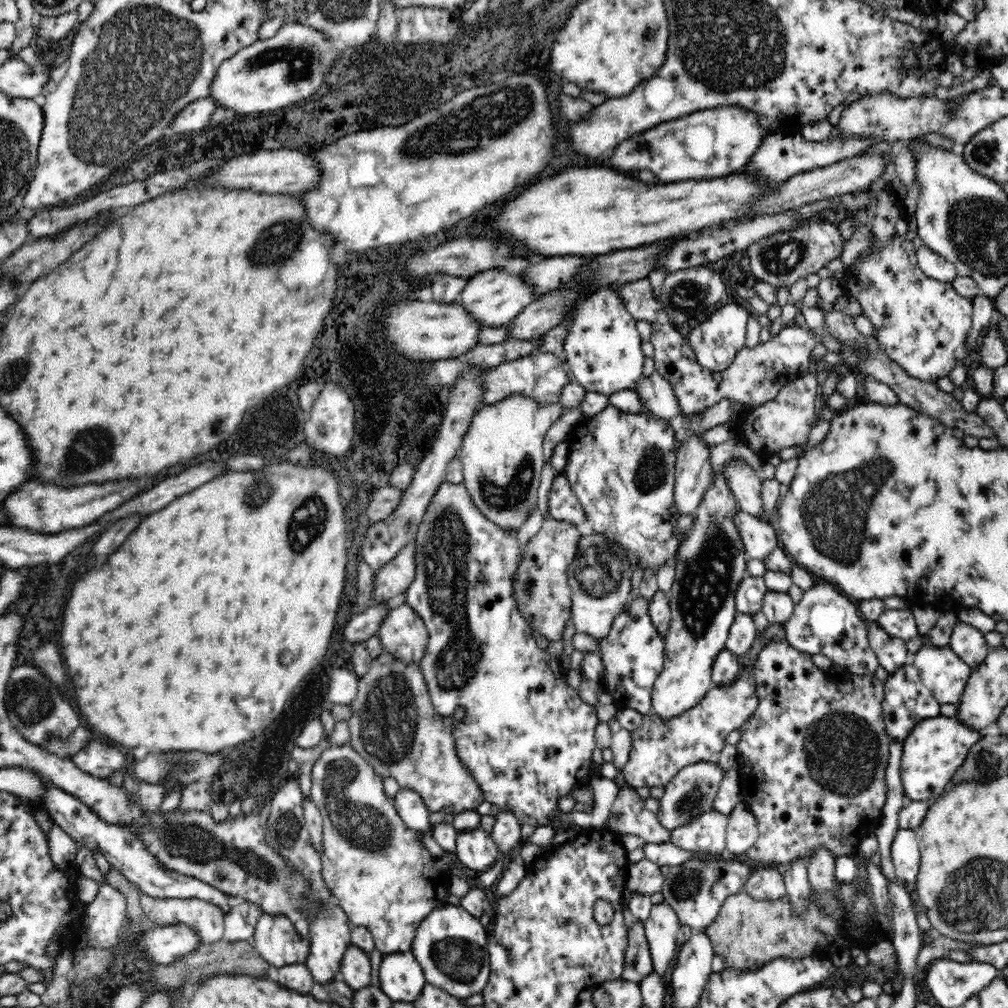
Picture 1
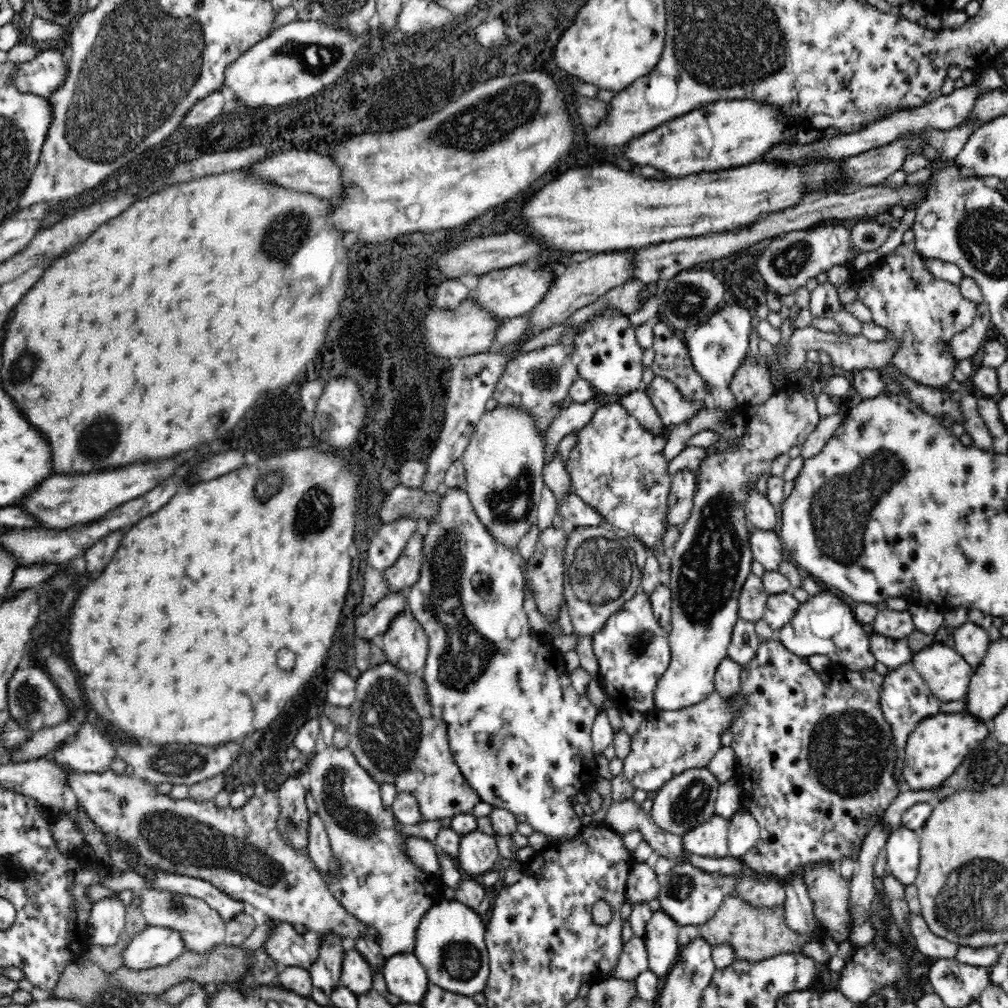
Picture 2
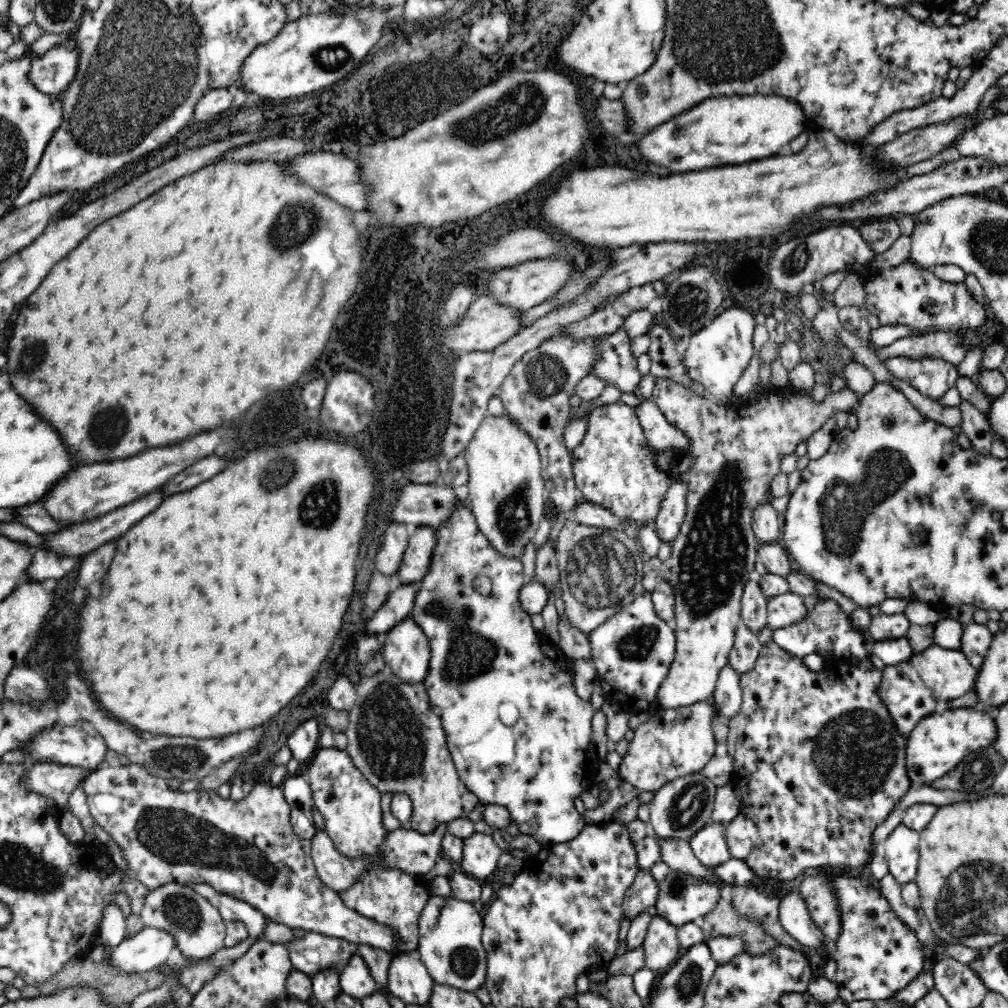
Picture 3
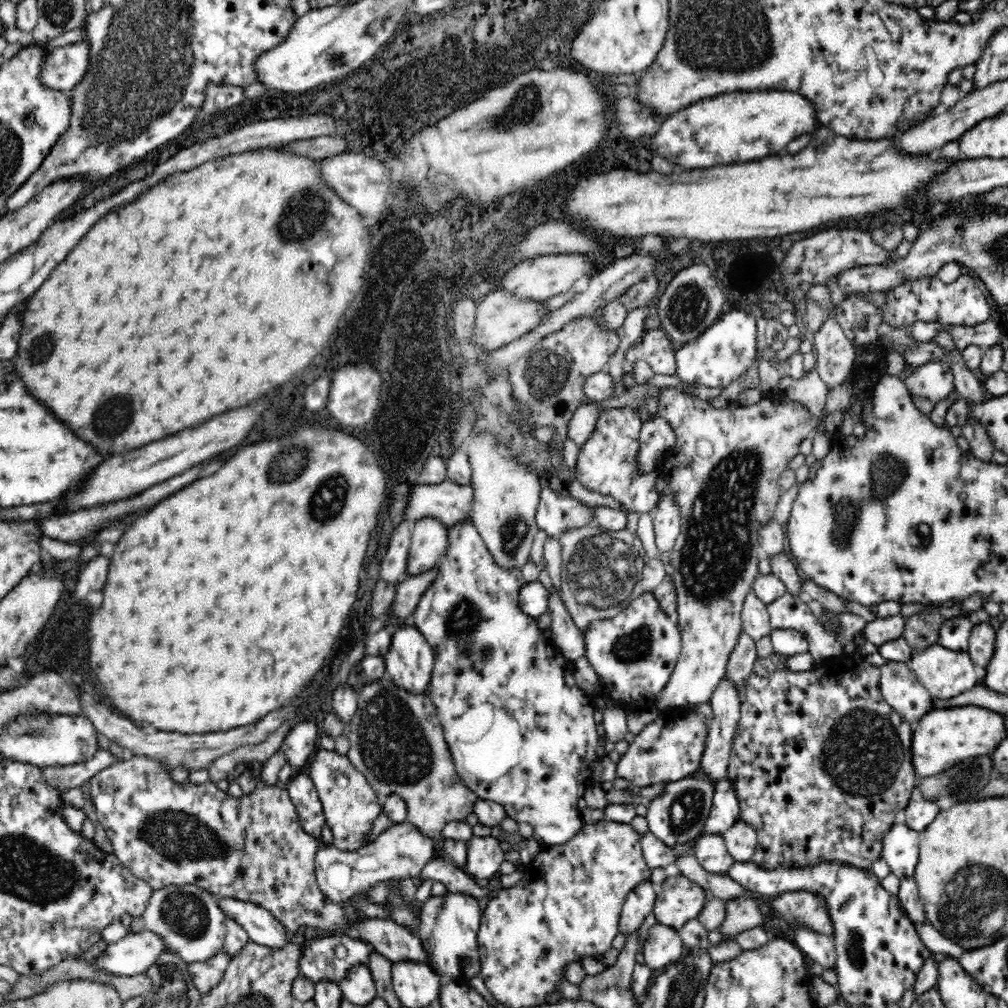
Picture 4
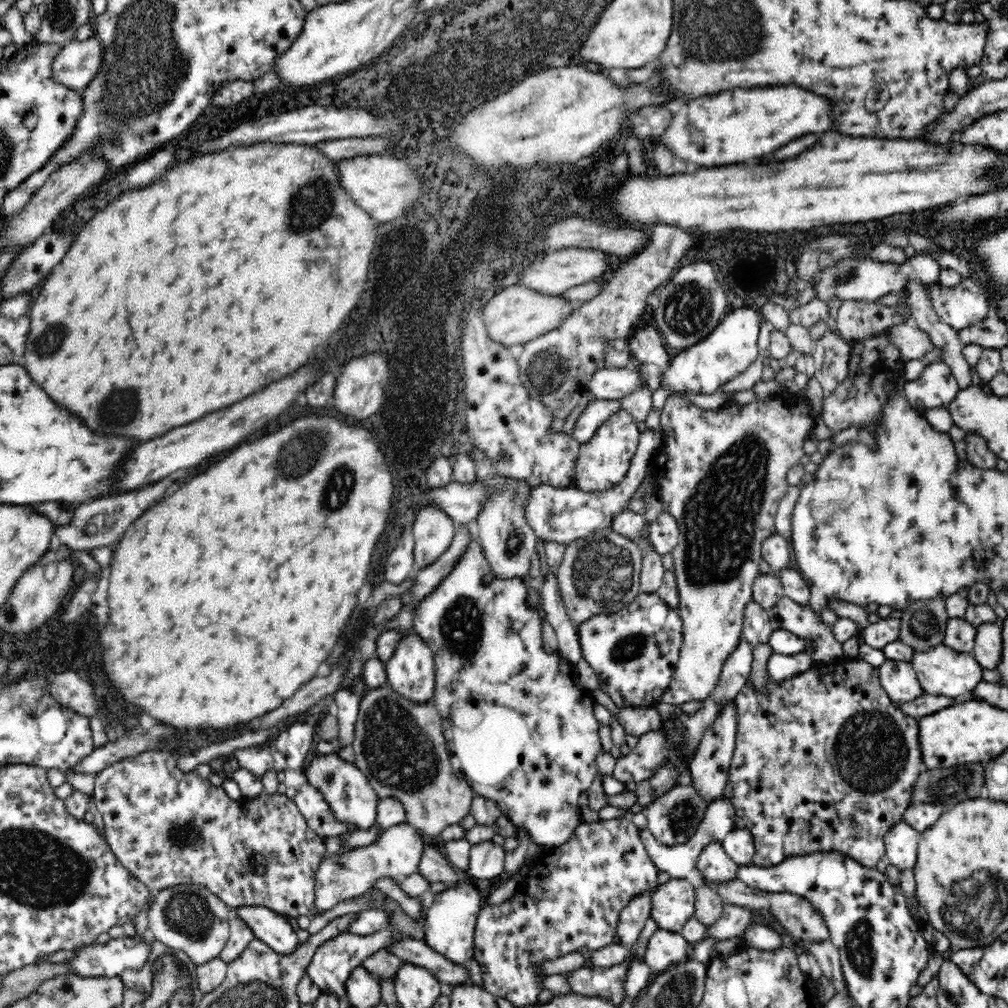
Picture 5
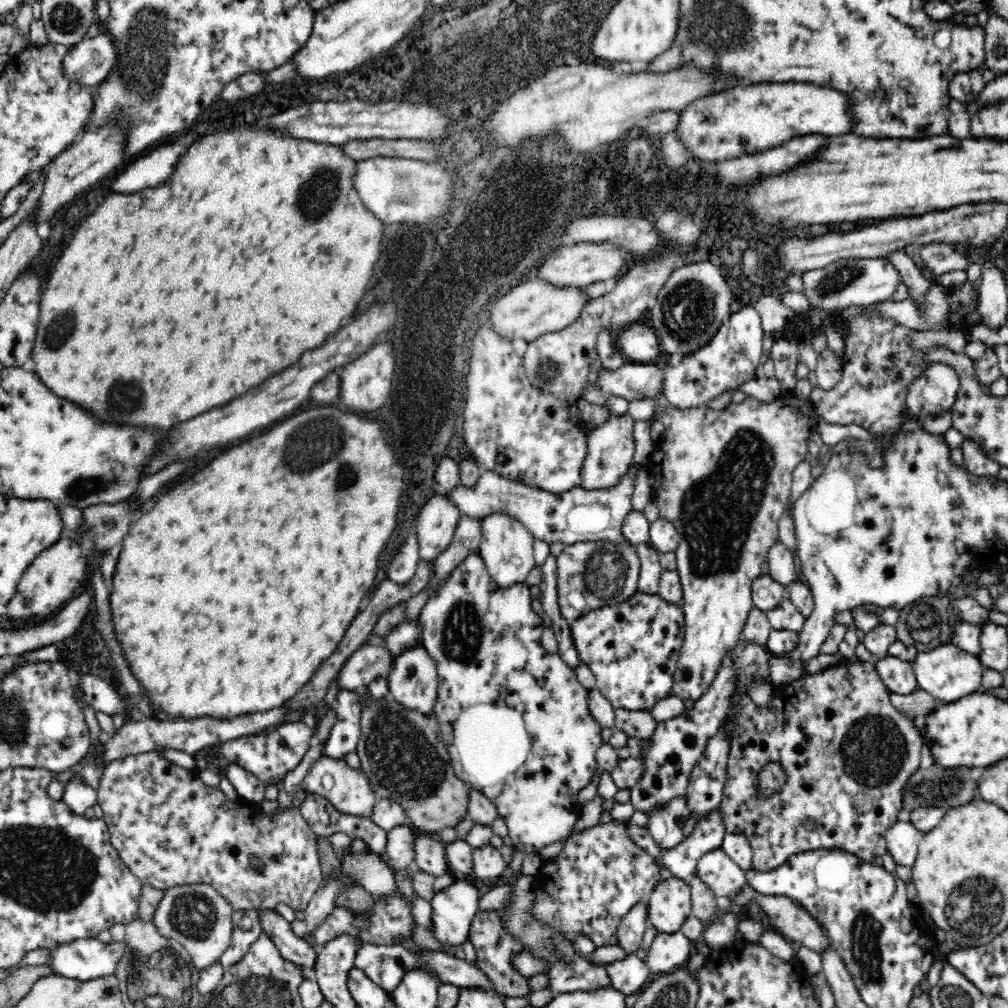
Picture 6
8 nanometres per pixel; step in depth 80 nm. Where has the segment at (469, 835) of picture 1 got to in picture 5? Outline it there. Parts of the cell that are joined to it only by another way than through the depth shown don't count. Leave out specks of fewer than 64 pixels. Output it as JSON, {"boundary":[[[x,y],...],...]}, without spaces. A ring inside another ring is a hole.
{"boundary":[[[484,840],[471,845],[469,866],[466,875],[471,881],[481,878],[496,878],[504,868],[503,846],[492,840]]]}

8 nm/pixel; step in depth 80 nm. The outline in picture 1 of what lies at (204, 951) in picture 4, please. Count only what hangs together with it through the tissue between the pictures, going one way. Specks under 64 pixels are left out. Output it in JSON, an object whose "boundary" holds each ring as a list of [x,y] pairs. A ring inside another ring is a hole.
{"boundary":[[[142,892],[139,901],[149,926],[191,926],[199,934],[201,944],[218,942],[224,936],[225,914],[211,902],[196,897],[156,899]]]}

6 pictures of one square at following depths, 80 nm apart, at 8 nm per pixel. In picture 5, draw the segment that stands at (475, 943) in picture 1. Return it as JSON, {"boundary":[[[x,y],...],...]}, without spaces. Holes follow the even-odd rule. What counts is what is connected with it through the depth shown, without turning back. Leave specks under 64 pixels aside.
{"boundary":[[[467,881],[454,888],[446,888],[437,894],[430,906],[424,910],[424,916],[422,918],[422,932],[426,945],[436,951],[436,953],[448,958],[452,963],[467,968],[468,962],[474,960],[474,933],[480,909],[483,907],[481,902],[482,898],[478,890],[475,889],[472,882],[467,883]]]}

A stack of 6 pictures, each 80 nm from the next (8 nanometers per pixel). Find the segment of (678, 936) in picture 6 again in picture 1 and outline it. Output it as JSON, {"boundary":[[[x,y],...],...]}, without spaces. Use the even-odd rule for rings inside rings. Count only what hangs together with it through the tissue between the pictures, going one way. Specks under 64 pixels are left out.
{"boundary":[[[666,901],[652,904],[650,914],[643,924],[655,972],[665,976],[677,958],[677,934],[682,924],[676,911]]]}

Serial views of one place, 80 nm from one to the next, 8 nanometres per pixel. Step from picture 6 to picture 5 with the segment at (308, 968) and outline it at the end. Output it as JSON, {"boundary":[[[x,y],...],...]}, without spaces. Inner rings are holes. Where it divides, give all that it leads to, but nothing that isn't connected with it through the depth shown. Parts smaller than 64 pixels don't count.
{"boundary":[[[236,906],[231,908],[252,929],[254,938],[264,941],[280,954],[290,954],[298,948],[298,936],[288,919],[265,906]]]}

